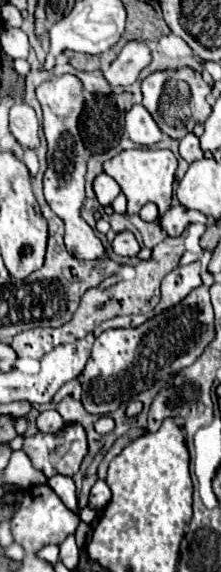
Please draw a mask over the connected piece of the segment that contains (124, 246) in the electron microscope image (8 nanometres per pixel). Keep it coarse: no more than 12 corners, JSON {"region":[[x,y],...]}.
{"region":[[132,233],[116,235],[112,249],[122,257],[138,255],[140,245]]}

